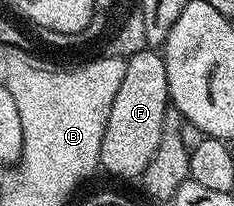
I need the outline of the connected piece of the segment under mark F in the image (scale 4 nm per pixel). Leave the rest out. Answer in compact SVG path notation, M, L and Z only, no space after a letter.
M147 47L127 58L123 83L119 83L115 103L111 103L111 115L107 115L107 127L103 131L100 168L106 169L113 177L140 178L147 163L151 163L151 155L155 155L159 147L159 139L163 139L163 119L170 105L164 56L156 48Z

